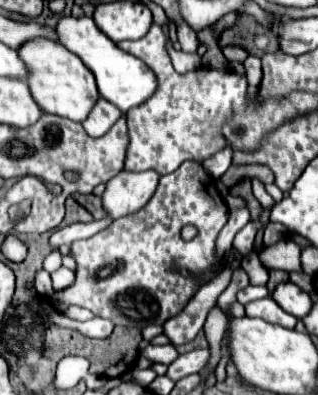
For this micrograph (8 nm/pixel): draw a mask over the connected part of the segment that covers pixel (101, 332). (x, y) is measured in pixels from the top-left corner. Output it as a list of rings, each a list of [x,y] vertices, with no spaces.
[[[93,318],[89,322],[75,322],[71,320],[67,328],[75,328],[85,336],[91,338],[107,338],[113,332],[113,324],[109,324],[109,320],[101,320],[101,318]]]

